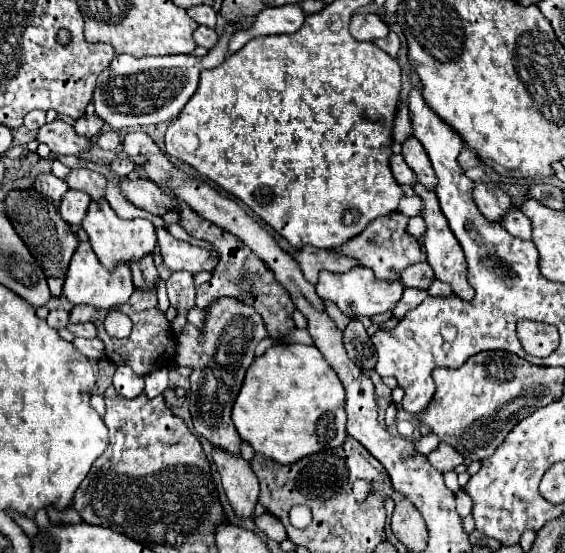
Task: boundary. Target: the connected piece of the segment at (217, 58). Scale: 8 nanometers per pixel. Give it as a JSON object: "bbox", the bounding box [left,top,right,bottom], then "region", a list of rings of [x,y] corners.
{"bbox":[93,22,237,130],"region":[[[227,22],[217,44],[203,58],[197,58],[193,54],[143,56],[143,58],[135,58],[129,54],[115,56],[113,62],[97,78],[95,96],[93,96],[97,116],[103,118],[113,130],[175,120],[177,114],[183,110],[183,106],[189,102],[189,98],[195,94],[199,72],[205,68],[215,68],[227,58],[227,46],[235,32],[237,32],[237,24]]]}

